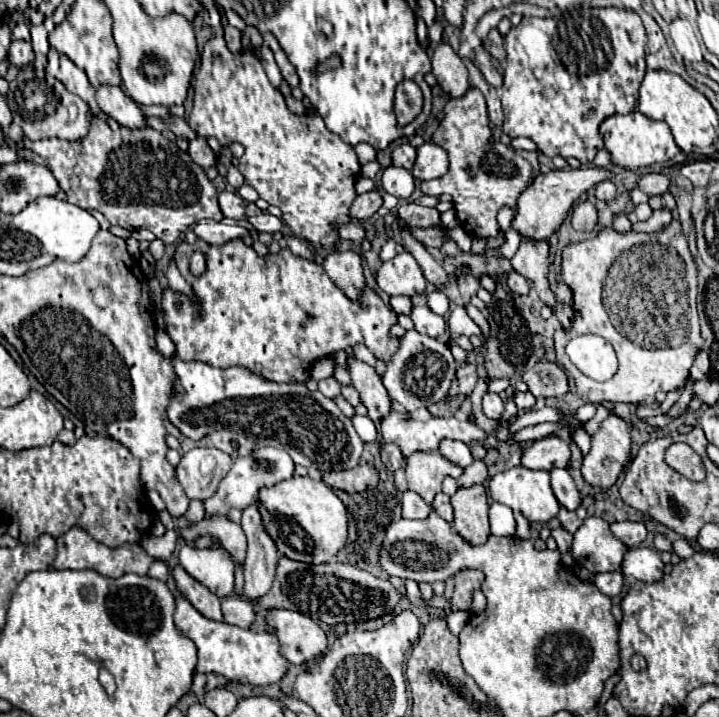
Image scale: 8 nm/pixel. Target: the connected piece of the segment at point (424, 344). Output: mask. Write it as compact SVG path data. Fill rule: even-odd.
M408 330L404 336L400 336L400 346L392 354L388 370L382 376L382 382L392 400L402 404L408 412L414 412L420 406L428 406L446 398L454 374L456 374L456 362L450 354L448 344L442 344L436 338L424 336L416 330Z

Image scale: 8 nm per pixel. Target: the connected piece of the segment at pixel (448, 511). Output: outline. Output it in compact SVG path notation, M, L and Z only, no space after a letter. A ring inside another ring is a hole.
M440 492L440 494L436 494L436 498L434 498L434 510L436 510L436 514L438 516L442 516L444 520L448 520L448 522L452 522L454 520L454 512L452 512L452 506L450 506L450 496L446 496L444 492Z

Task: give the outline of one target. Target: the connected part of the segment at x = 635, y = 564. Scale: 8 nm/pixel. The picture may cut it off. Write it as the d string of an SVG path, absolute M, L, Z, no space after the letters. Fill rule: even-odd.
M630 548L622 562L622 574L632 576L640 582L654 584L664 576L664 562L660 560L660 552L656 548Z

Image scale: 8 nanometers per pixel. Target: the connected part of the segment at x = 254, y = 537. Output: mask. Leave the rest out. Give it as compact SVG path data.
M254 502L242 510L240 526L248 538L248 552L244 562L244 596L254 600L264 596L272 586L278 564L278 548L264 528L260 502Z

